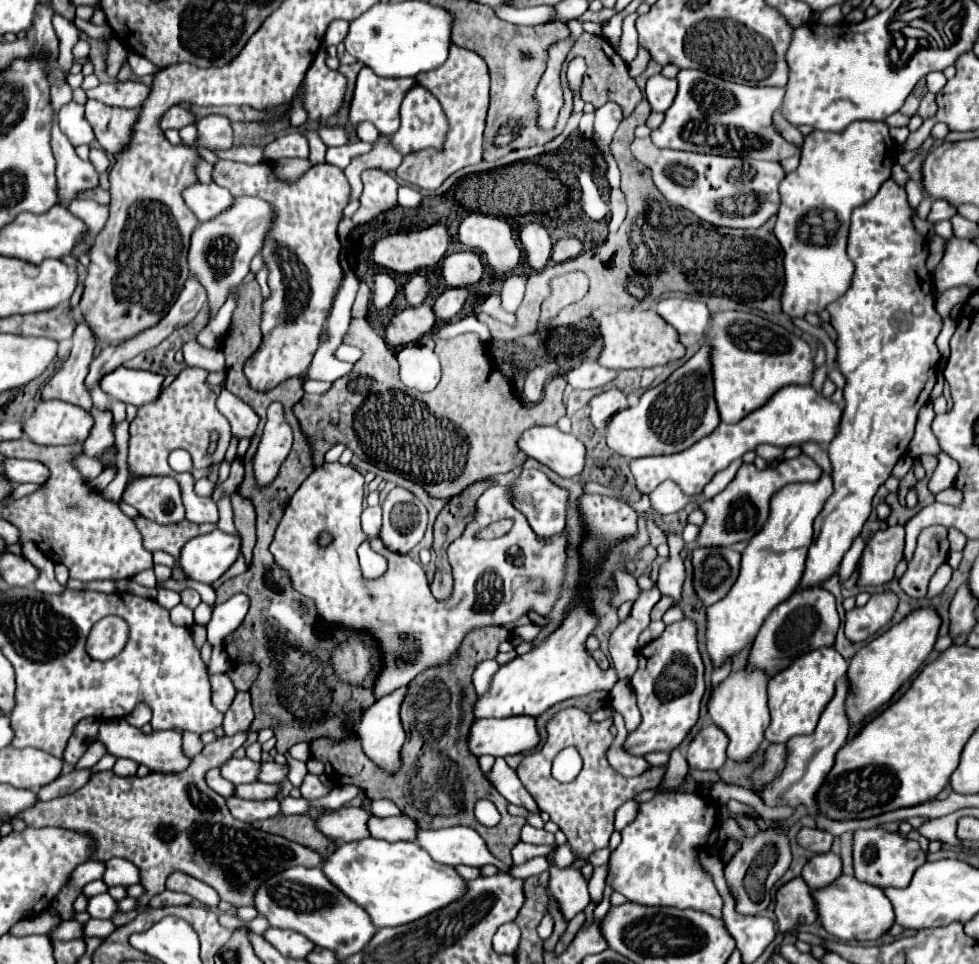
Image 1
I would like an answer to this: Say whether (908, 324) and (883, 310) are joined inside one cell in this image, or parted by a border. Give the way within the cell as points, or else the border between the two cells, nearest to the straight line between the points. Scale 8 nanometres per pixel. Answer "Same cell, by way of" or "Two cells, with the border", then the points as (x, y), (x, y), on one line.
Same cell, by way of (896, 313)

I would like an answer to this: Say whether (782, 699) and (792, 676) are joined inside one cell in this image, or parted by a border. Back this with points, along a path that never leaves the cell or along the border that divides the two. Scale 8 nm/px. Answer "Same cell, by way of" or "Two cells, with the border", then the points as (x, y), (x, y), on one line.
Same cell, by way of (781, 696)

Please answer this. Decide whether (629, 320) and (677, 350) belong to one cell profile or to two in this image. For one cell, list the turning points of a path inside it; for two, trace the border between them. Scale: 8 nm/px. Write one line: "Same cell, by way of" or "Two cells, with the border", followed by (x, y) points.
Same cell, by way of (665, 340)

